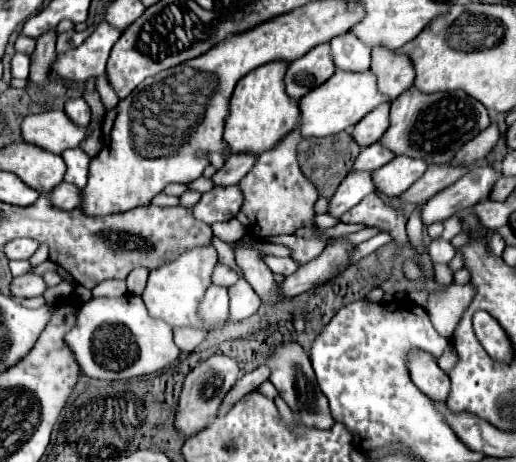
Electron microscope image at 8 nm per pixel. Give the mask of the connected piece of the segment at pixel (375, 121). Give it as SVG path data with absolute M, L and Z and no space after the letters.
M381 104L373 108L373 112L369 112L365 120L361 120L361 124L353 128L353 140L357 140L361 148L371 146L379 142L379 138L385 134L387 124L389 124L389 104Z

